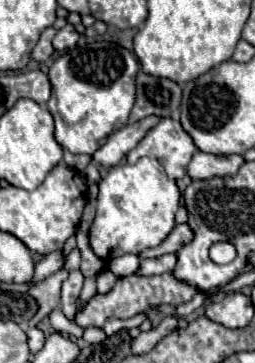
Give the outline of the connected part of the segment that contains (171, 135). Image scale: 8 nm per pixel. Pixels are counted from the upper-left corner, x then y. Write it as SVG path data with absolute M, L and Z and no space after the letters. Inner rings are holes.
M163 118L155 128L151 128L145 138L127 154L127 162L135 164L143 156L155 156L169 178L177 180L187 174L187 164L195 154L195 144L191 136L173 118Z

